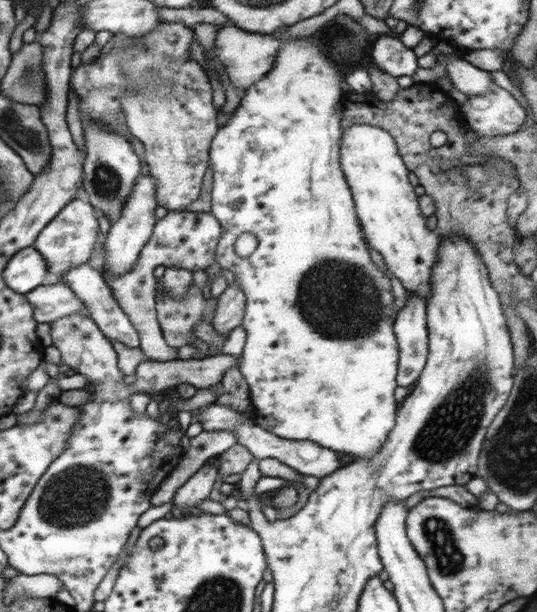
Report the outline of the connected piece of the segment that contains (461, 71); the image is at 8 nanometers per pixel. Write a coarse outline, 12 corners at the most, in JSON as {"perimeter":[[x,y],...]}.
{"perimeter":[[463,58],[449,60],[453,86],[467,96],[495,85],[489,71]]}

